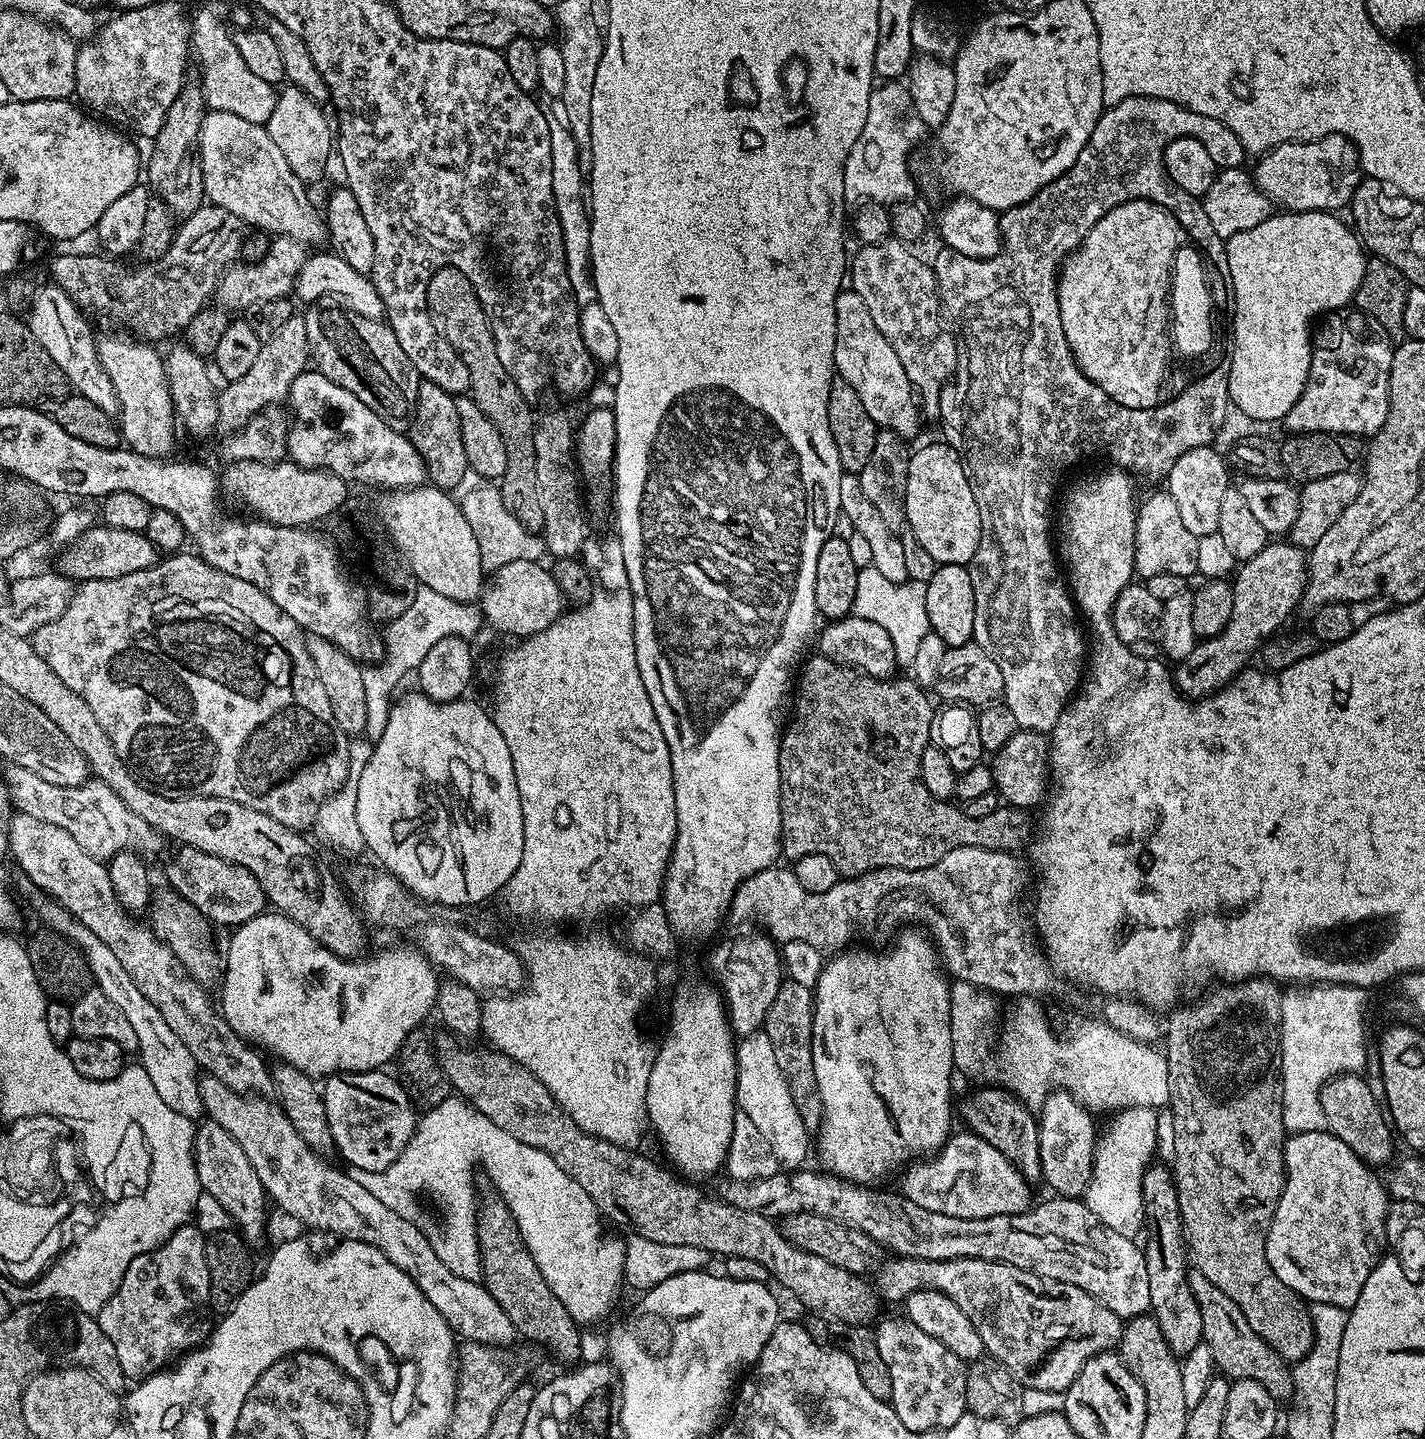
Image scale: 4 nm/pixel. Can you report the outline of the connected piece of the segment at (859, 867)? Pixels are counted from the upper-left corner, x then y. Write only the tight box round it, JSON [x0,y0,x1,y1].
[780,654,1034,878]

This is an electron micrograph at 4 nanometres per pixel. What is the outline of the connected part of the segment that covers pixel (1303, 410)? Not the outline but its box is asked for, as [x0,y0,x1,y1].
[1282,310,1393,438]

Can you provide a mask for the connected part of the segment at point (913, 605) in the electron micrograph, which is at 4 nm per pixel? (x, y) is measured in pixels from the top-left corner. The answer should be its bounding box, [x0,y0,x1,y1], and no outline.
[854,567,930,666]

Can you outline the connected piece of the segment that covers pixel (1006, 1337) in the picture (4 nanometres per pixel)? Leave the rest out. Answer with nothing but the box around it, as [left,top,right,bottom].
[874,1256,1124,1392]

